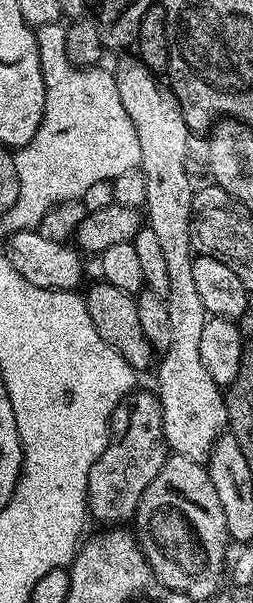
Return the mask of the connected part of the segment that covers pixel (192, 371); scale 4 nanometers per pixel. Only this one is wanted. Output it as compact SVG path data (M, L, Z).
M135 56L126 58L114 69L114 76L118 99L122 99L122 107L126 107L130 123L134 123L134 135L138 135L138 169L145 179L142 209L146 214L146 225L158 238L170 278L166 294L166 312L170 314L170 347L159 358L154 369L154 392L160 398L162 407L164 438L172 453L204 463L216 440L228 429L228 412L221 386L210 379L210 371L206 371L202 363L202 351L198 351L202 343L202 327L206 327L210 315L194 287L194 250L190 243L194 184L188 178L188 169L184 166L190 130L171 88Z

